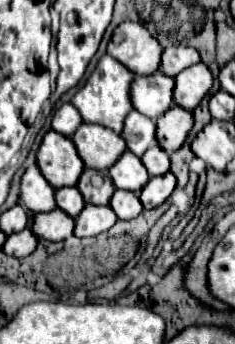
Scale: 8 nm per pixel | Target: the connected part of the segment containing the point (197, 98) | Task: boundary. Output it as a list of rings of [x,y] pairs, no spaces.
[[[195,63],[187,71],[179,73],[179,77],[175,77],[175,81],[177,83],[175,83],[173,97],[183,109],[189,109],[189,111],[193,111],[201,103],[201,99],[209,93],[209,89],[213,85],[211,71],[205,63]]]

